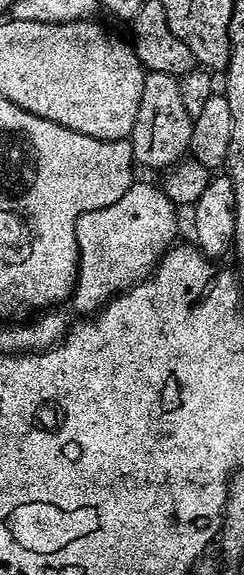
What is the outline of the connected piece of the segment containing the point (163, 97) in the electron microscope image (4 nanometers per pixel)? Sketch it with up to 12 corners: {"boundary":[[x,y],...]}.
{"boundary":[[147,72],[130,136],[133,160],[173,167],[192,117],[177,76]]}

